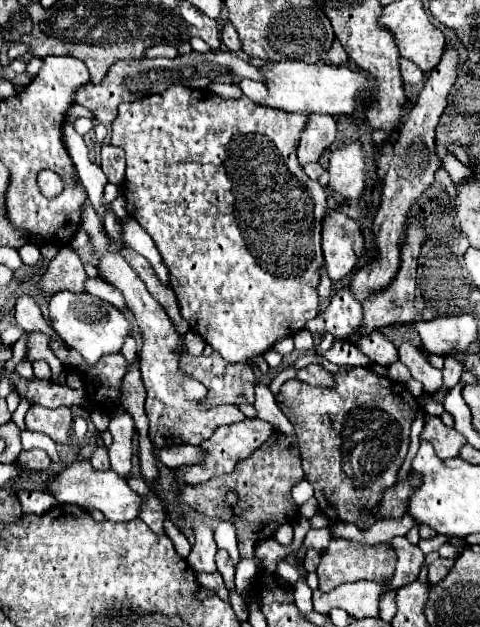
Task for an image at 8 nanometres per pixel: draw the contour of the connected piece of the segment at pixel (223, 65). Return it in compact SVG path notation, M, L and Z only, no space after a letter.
M209 51L209 53L187 53L177 55L173 59L123 59L117 61L105 75L105 79L99 85L87 83L83 89L75 91L75 103L89 109L95 119L103 125L111 125L111 121L117 117L119 103L137 101L147 95L163 93L171 85L183 85L187 89L205 89L209 83L235 83L239 79L253 79L263 81L263 75L255 65L249 65L245 59L239 59L233 53L223 51Z

